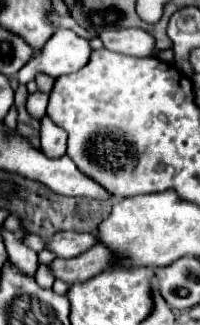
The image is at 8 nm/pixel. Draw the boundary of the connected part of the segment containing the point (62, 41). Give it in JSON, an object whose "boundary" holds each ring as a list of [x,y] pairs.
{"boundary":[[[58,29],[48,43],[44,45],[42,53],[34,59],[30,59],[20,71],[18,71],[18,83],[28,83],[34,79],[38,71],[60,77],[68,75],[66,71],[78,71],[90,61],[90,43],[88,39],[76,35],[72,29]]]}

